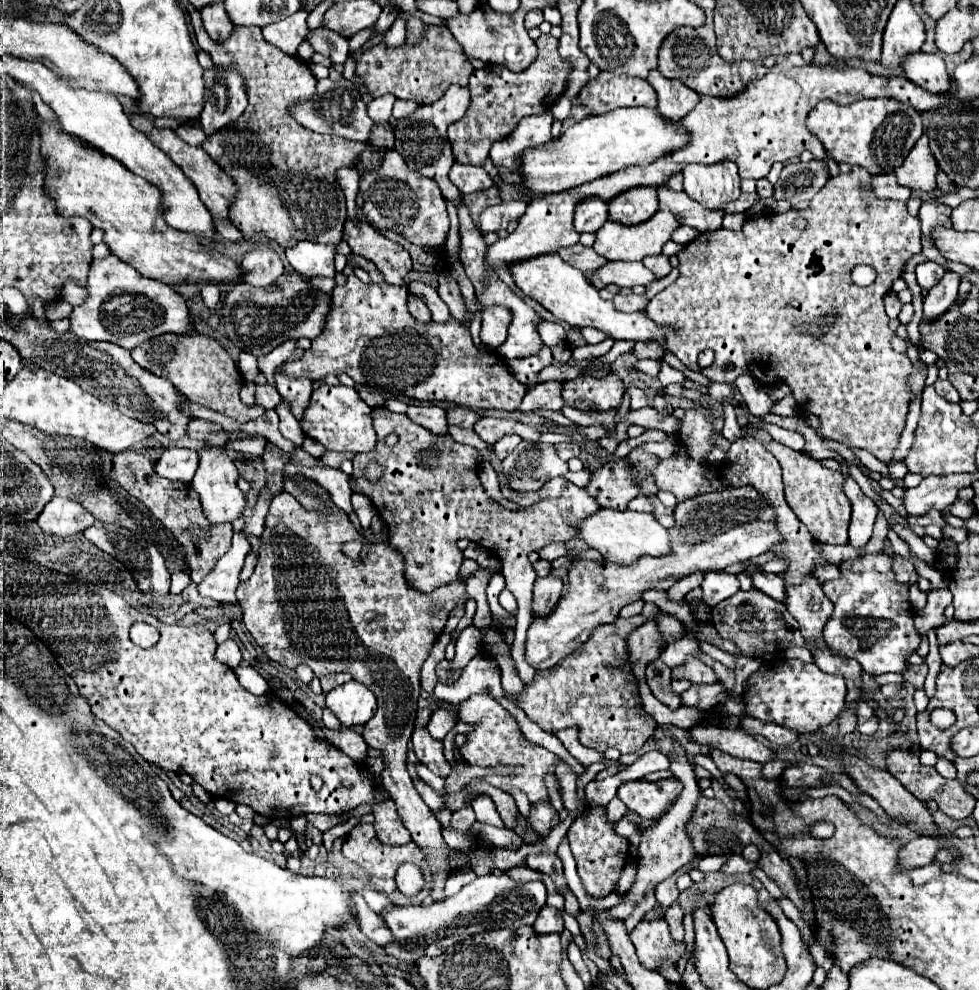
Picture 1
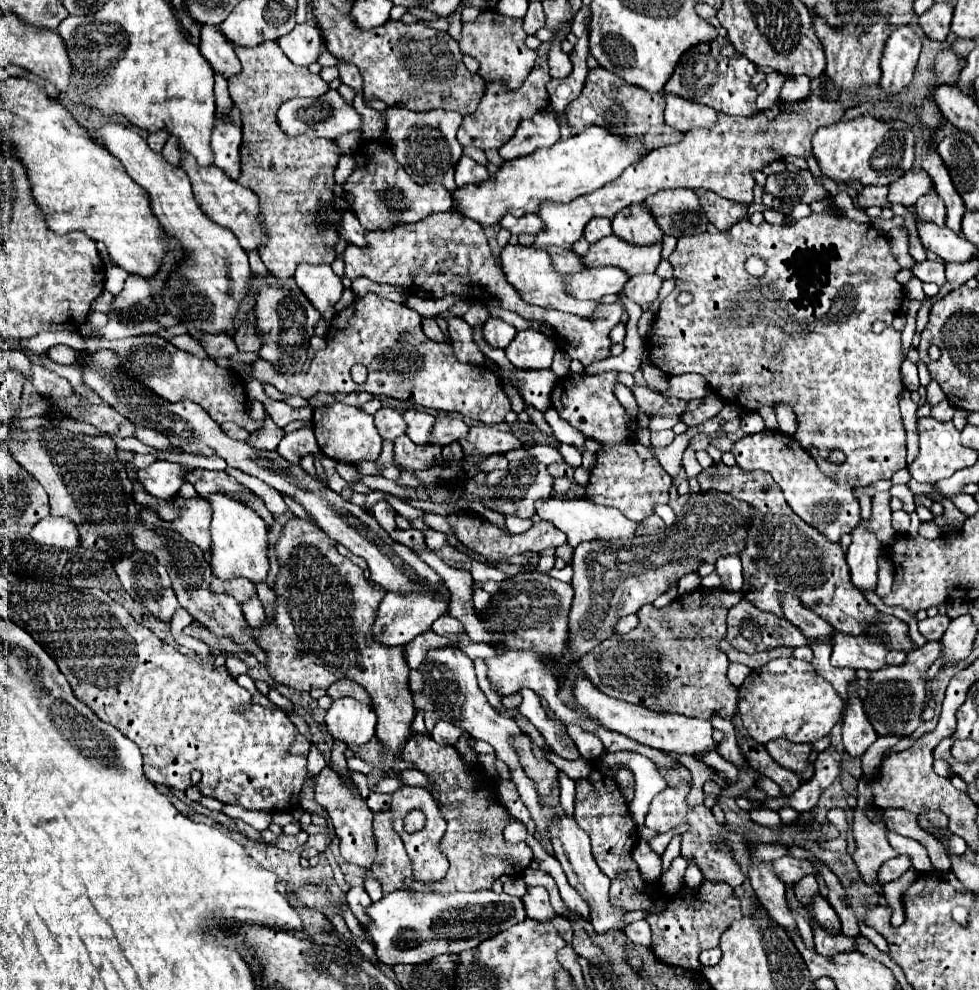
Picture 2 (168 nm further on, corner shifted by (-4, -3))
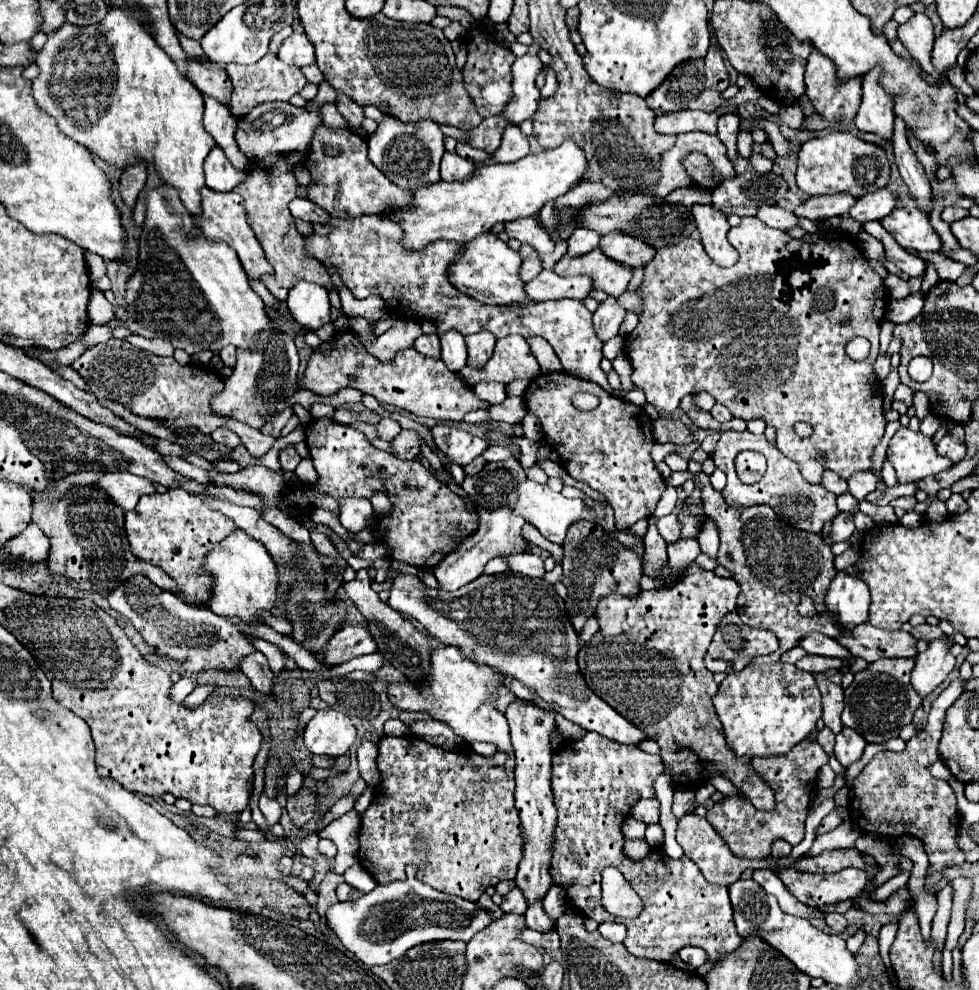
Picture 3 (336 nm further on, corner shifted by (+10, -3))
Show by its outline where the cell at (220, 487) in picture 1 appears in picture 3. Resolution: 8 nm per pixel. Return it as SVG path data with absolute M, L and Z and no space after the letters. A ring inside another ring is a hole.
M234 529L224 541L216 543L204 557L204 569L212 577L210 609L216 615L236 615L246 623L260 623L256 613L260 609L272 611L276 601L276 565L260 541L248 537L242 529Z

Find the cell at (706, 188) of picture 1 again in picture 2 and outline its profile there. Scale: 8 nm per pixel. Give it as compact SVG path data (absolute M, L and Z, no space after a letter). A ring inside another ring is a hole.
M712 191L702 193L700 197L700 205L708 217L708 221L722 233L730 231L732 225L736 225L738 221L748 217L748 207L736 201L726 201L718 195L714 195Z

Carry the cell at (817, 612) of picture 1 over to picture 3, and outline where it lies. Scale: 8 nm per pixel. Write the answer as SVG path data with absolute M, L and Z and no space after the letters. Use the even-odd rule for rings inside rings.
M814 673L816 685L822 693L822 705L824 705L824 725L832 729L832 733L838 733L842 729L840 713L844 709L844 691L840 685L832 683L824 673Z

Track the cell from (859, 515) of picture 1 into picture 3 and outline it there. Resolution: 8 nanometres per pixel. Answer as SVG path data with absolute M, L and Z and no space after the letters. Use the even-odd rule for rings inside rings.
M838 571L828 587L826 603L840 625L848 629L868 621L870 593L868 585L864 585L864 581L856 573Z

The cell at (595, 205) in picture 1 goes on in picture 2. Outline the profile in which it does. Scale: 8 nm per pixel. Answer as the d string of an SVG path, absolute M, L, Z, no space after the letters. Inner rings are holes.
M596 217L592 219L586 229L584 229L584 237L588 243L596 243L600 241L602 237L608 237L612 235L612 227L610 227L610 219L602 219L602 217Z

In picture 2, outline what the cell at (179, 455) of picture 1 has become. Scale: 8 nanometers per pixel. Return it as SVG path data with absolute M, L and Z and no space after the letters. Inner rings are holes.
M154 461L150 467L138 469L134 473L134 479L140 481L140 485L146 489L148 495L152 495L156 499L168 499L168 497L174 497L178 493L180 485L184 483L182 481L182 469L188 469L188 467L182 467L178 463L168 463L168 461Z

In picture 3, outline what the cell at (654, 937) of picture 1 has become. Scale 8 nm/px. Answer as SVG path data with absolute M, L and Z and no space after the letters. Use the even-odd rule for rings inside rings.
M600 923L598 931L608 939L608 941L624 941L626 929L622 923Z

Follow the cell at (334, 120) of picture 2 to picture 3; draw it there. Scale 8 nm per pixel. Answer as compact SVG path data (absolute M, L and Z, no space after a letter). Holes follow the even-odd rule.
M262 103L258 105L250 115L242 117L238 121L236 129L236 143L240 151L250 157L250 159L260 159L266 153L290 153L290 151L300 151L306 153L310 151L312 137L316 129L322 123L322 111L312 109L308 111L306 107L294 107L290 103Z

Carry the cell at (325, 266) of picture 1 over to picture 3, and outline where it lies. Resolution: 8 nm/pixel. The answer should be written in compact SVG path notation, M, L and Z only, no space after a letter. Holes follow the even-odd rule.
M296 281L288 293L288 309L292 319L304 327L318 329L330 323L330 301L328 291L316 283Z

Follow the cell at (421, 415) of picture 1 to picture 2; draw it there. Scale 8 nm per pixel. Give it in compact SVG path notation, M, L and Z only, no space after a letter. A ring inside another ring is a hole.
M408 409L404 413L404 421L406 421L406 435L418 443L418 445L426 445L428 437L430 437L430 429L434 425L434 415L422 411L422 409Z

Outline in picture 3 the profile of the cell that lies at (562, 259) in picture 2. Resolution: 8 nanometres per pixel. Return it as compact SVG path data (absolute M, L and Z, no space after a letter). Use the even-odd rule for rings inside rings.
M522 245L520 247L520 255L524 259L522 269L520 269L520 277L522 277L522 281L532 281L544 269L542 261L540 261L540 255L536 253L536 249L532 249L532 245Z

